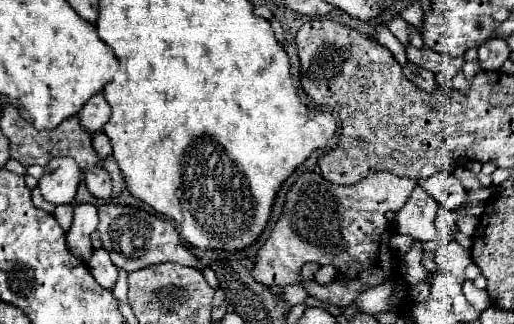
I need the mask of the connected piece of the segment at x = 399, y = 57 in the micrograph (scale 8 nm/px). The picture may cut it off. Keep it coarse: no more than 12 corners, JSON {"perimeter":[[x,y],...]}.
{"perimeter":[[376,26],[376,40],[408,64],[404,46],[386,26]]}

